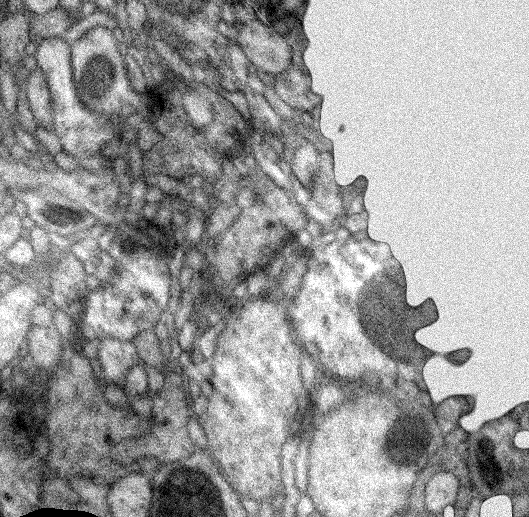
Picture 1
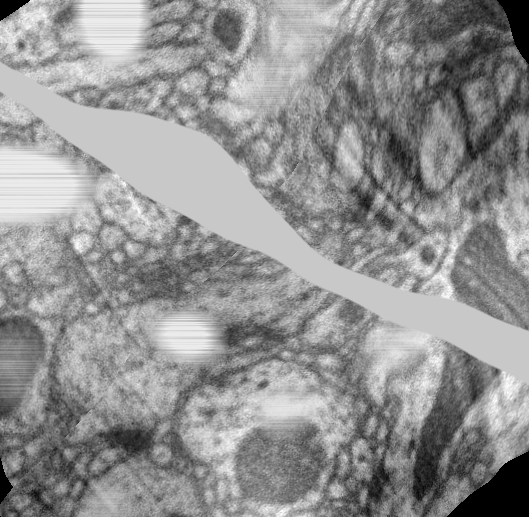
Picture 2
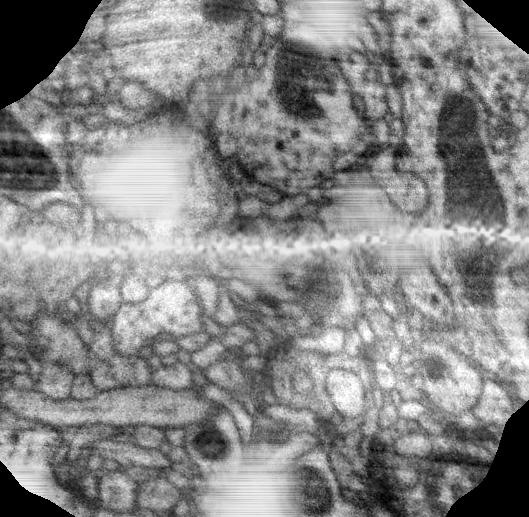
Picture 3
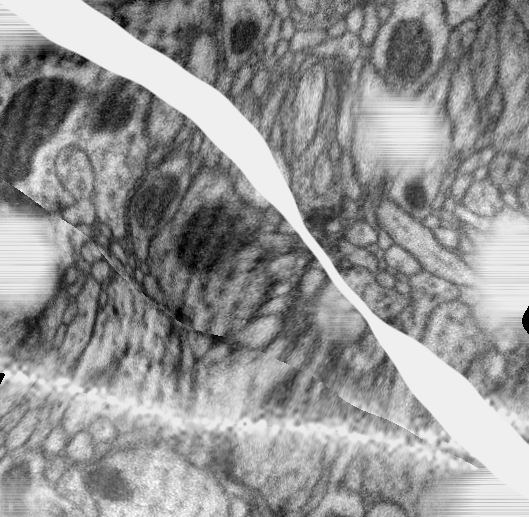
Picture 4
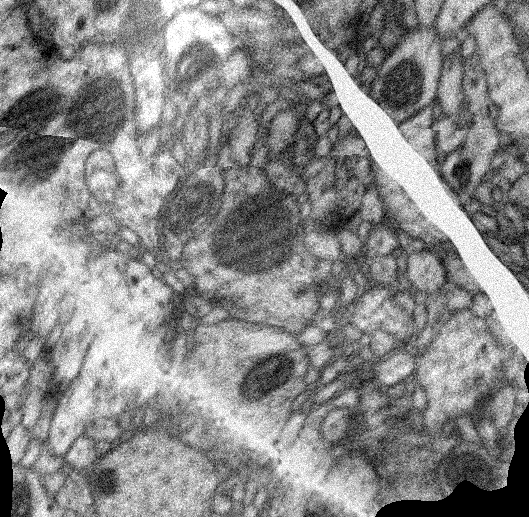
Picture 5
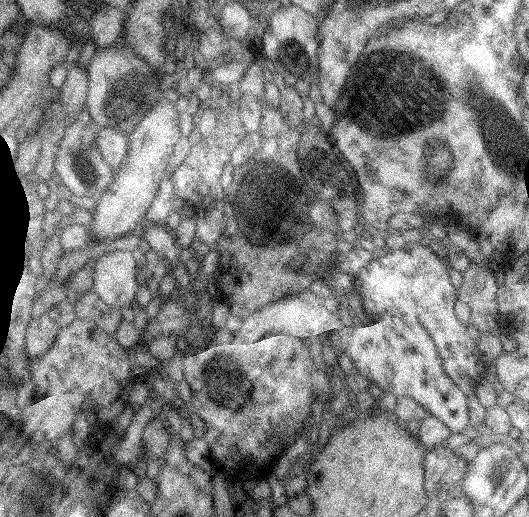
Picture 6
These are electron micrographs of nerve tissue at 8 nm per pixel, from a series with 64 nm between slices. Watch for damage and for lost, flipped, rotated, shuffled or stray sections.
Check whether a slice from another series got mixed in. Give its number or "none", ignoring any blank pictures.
none

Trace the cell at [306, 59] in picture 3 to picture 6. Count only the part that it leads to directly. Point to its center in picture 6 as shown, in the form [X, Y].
[408, 309]

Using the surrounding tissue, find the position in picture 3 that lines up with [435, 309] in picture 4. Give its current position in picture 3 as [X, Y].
[96, 355]

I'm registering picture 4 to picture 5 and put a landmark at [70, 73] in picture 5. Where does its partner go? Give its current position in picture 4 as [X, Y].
[68, 69]

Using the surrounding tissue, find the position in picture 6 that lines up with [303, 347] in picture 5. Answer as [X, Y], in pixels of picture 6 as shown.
[242, 336]

